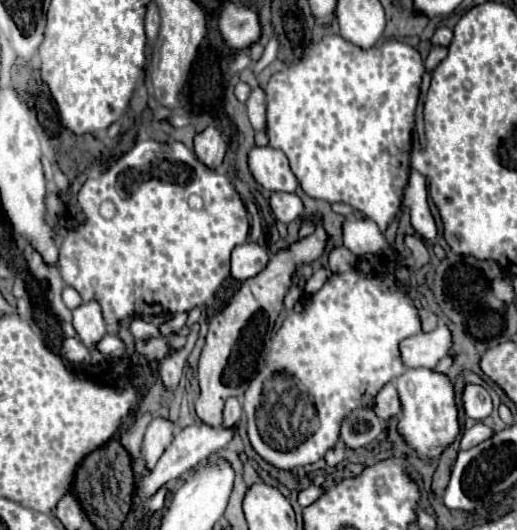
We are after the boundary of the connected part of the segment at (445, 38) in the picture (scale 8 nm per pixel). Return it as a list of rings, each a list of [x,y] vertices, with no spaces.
[[[442,26],[442,28],[438,28],[436,32],[434,32],[434,36],[432,36],[432,42],[434,42],[434,46],[448,46],[450,42],[452,42],[452,30],[450,28],[446,28],[446,26]]]

